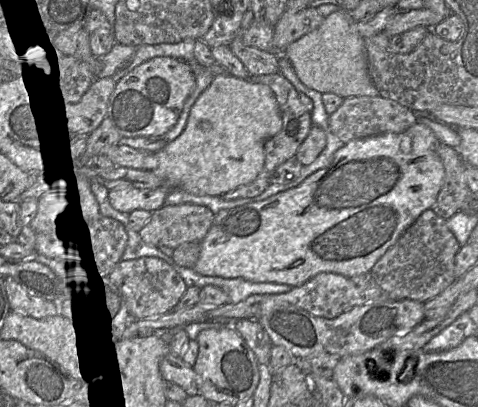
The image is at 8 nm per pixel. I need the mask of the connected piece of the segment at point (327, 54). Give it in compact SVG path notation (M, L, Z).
M338 10L325 17L323 23L315 30L305 34L289 44L282 53L292 64L300 81L310 89L324 93L331 93L342 98L376 97L379 92L368 73L367 54L364 40L355 31L355 23L349 12Z

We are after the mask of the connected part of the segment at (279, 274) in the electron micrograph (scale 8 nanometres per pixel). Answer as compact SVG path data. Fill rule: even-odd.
M419 122L402 133L385 133L352 140L344 144L334 153L332 162L327 167L315 171L298 186L282 191L263 201L222 209L216 213L210 229L200 242L200 255L192 269L204 276L242 278L254 283L287 284L291 287L300 286L320 273L334 273L347 278L369 273L376 262L396 243L417 218L424 211L432 209L434 206L444 182L444 166L438 154L441 144L433 131Z

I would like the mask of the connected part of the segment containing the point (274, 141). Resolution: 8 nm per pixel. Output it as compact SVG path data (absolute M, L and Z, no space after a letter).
M274 73L256 75L251 76L247 80L253 83L265 84L271 88L279 106L282 118L282 128L276 135L269 138L264 144L265 163L258 177L250 184L240 186L233 191L221 195L221 197L226 201L232 201L239 198L253 198L264 192L264 190L270 185L269 178L272 172L276 167L295 156L299 146L306 139L313 125L311 114L306 110L305 106L299 99L299 92L282 74Z

